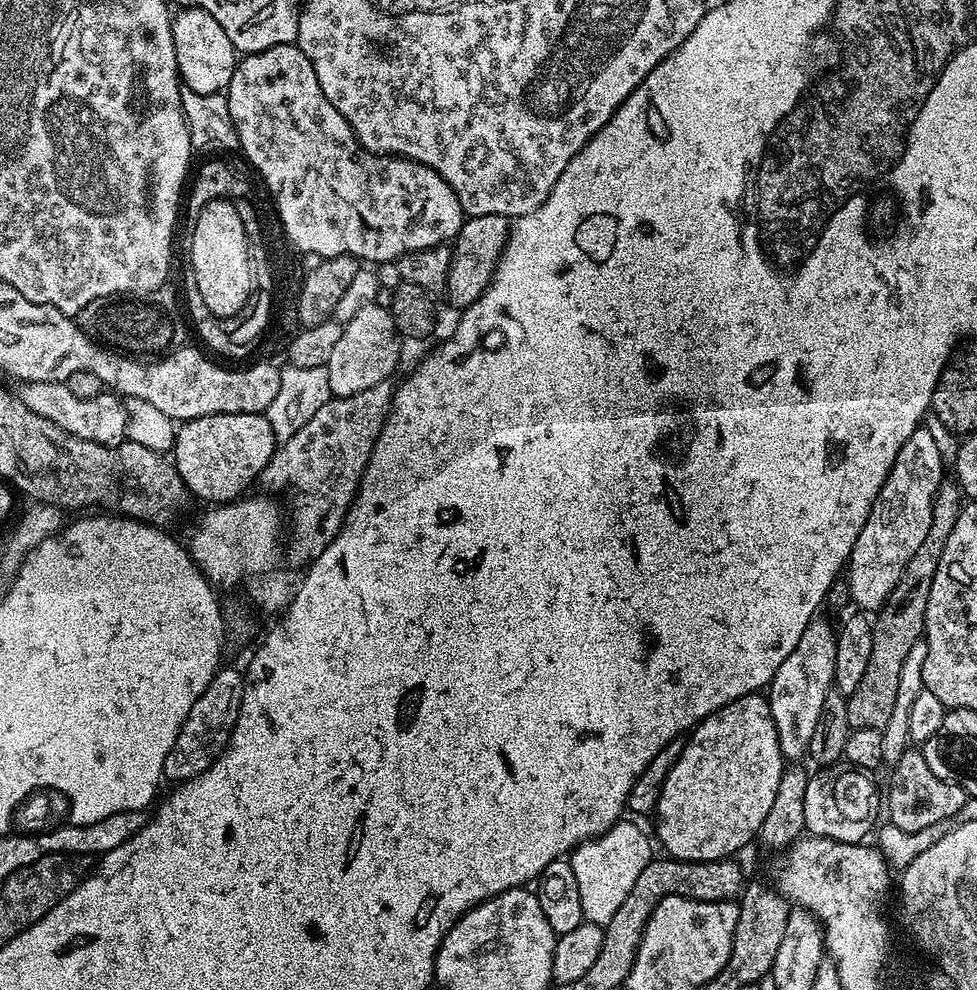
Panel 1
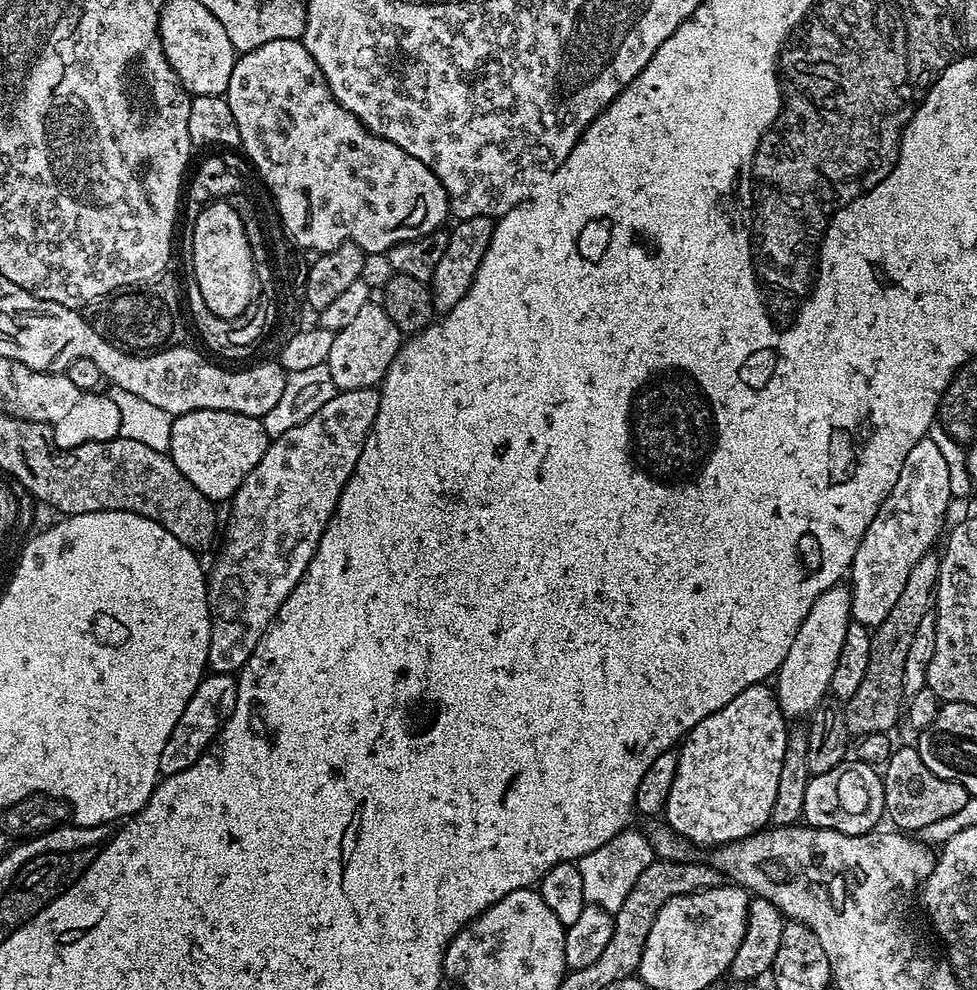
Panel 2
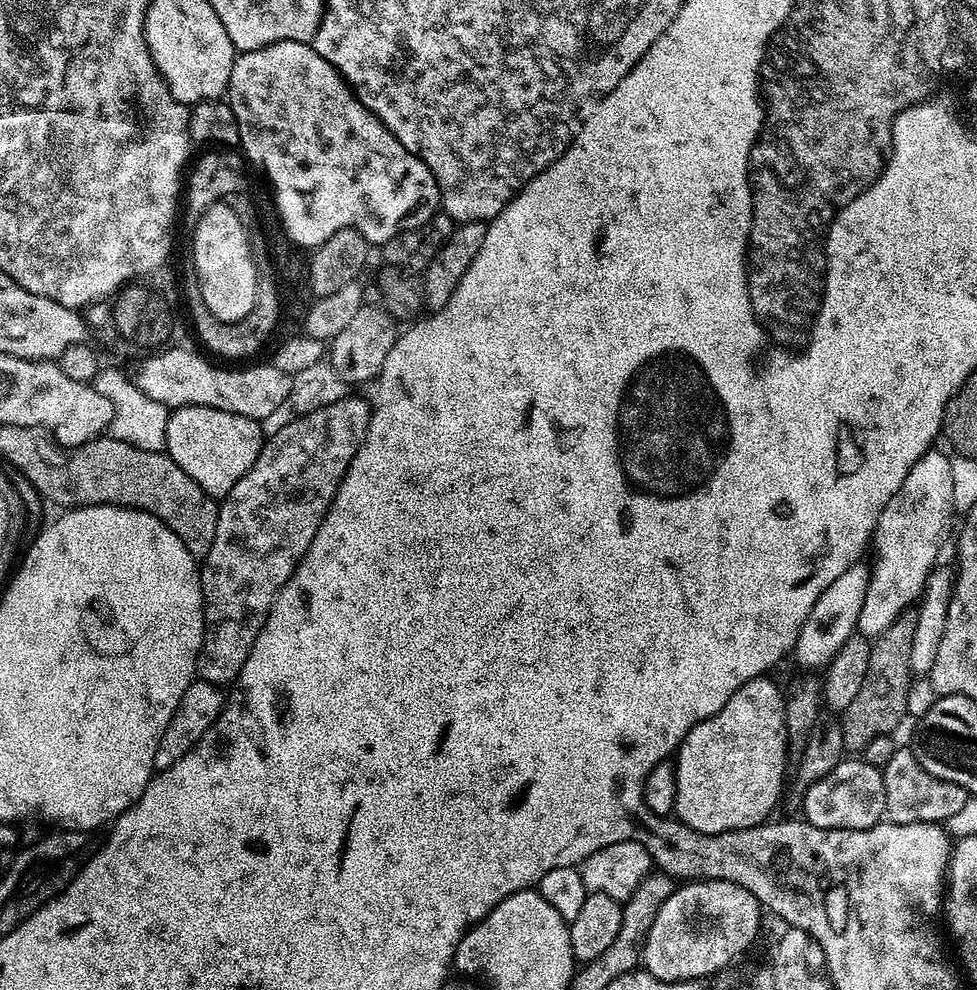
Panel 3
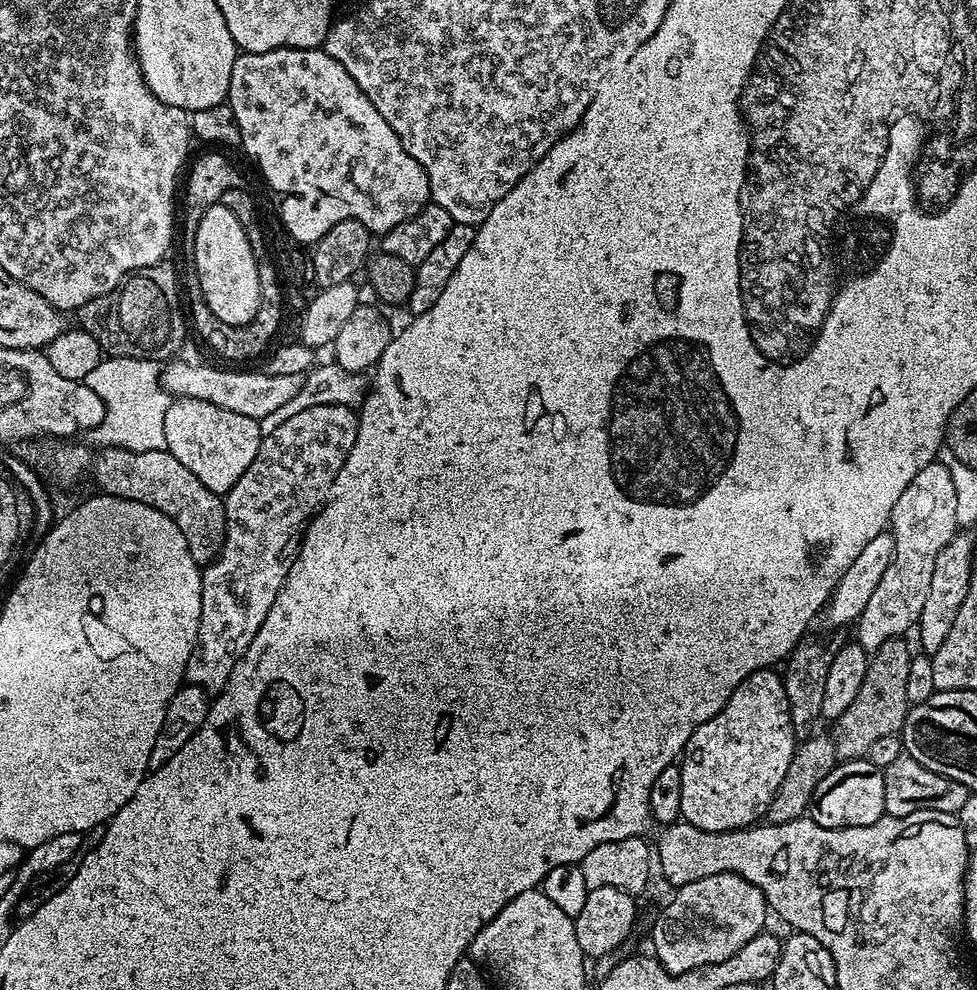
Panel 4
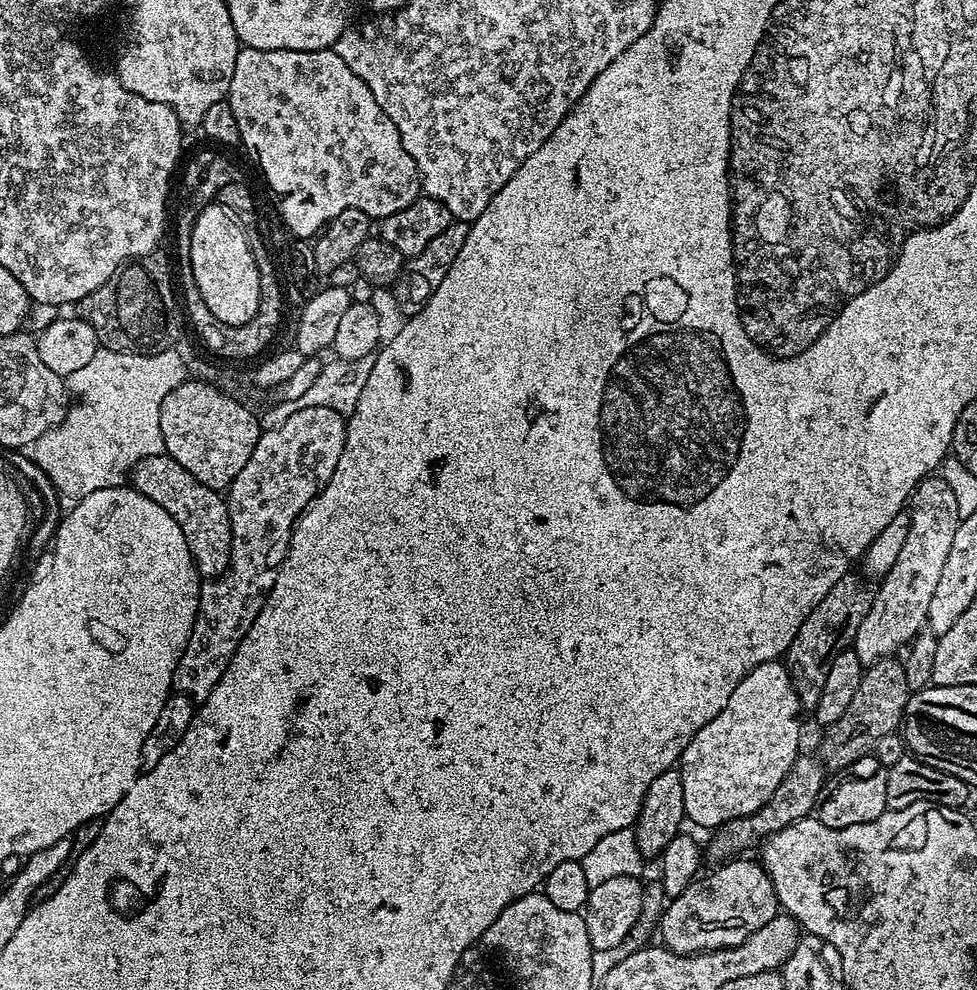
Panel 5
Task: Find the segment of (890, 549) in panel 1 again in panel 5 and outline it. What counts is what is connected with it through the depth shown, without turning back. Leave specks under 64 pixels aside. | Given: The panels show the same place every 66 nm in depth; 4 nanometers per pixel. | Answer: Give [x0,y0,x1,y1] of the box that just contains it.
[854,474,961,666]

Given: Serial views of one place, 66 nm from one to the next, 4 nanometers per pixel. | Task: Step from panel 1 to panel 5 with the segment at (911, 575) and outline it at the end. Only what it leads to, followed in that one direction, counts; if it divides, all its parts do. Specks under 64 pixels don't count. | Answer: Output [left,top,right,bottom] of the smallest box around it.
[818,658,909,774]

